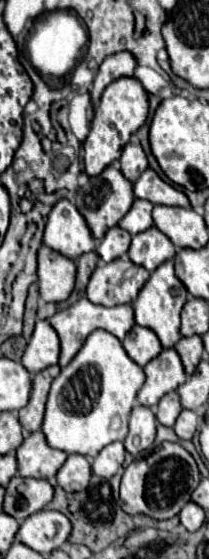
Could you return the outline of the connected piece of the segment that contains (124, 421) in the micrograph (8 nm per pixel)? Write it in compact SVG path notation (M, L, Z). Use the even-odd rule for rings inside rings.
M92 331L78 355L52 383L42 423L48 445L68 455L78 453L94 459L106 445L124 441L128 433L128 417L142 385L144 371L128 357L122 343L108 331Z

